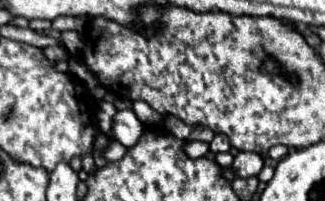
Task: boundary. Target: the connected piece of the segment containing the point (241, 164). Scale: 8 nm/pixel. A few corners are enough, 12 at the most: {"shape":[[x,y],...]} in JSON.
{"shape":[[238,153],[232,169],[246,179],[258,175],[262,157],[258,153]]}

